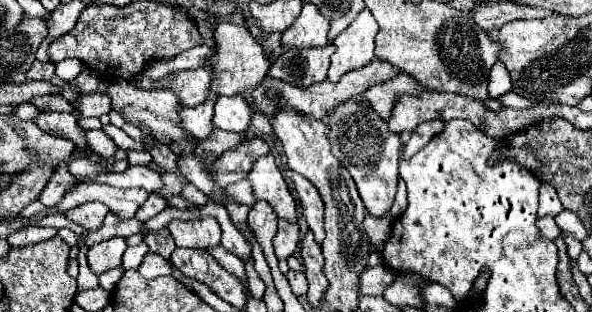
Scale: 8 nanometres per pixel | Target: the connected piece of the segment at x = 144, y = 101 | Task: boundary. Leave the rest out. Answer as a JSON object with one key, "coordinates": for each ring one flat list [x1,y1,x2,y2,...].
{"coordinates":[[85,67,71,83,77,85,79,95,87,95,87,93,109,95,113,111,121,113,125,117,125,121,137,125,141,131,153,135,157,141,169,145,173,153,179,155,179,153,189,153,193,149,195,138,190,137,190,140,188,139,189,134,179,121,181,103,171,91,145,91,145,89,139,89,135,83,125,81,125,79,119,79,115,83,101,81,93,71,89,71,89,67]]}

